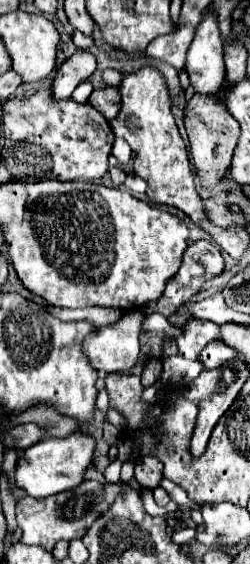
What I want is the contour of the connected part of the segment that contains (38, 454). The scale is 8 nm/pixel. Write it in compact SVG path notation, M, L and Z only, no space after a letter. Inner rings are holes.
M70 433L66 437L48 437L26 449L22 461L16 467L16 483L24 487L30 497L50 497L62 491L76 489L84 483L84 471L94 461L96 439L86 433Z

